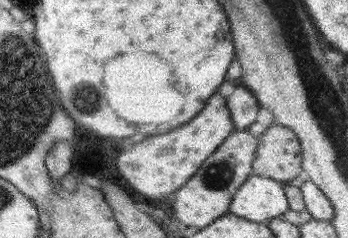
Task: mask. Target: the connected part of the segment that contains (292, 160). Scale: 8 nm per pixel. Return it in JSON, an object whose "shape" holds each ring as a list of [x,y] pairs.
{"shape":[[[274,121],[257,139],[253,174],[280,182],[303,176],[302,148],[297,135]]]}

